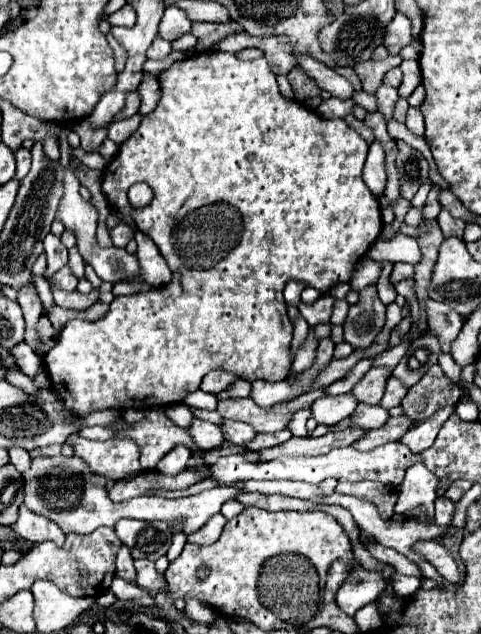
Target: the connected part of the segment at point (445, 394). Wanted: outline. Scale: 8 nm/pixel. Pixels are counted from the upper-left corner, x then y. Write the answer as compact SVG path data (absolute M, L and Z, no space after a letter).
M435 364L415 386L409 388L401 406L405 408L405 414L411 416L415 422L423 422L429 416L433 416L441 406L457 404L463 398L463 394L465 390L453 384L443 374L439 364Z

